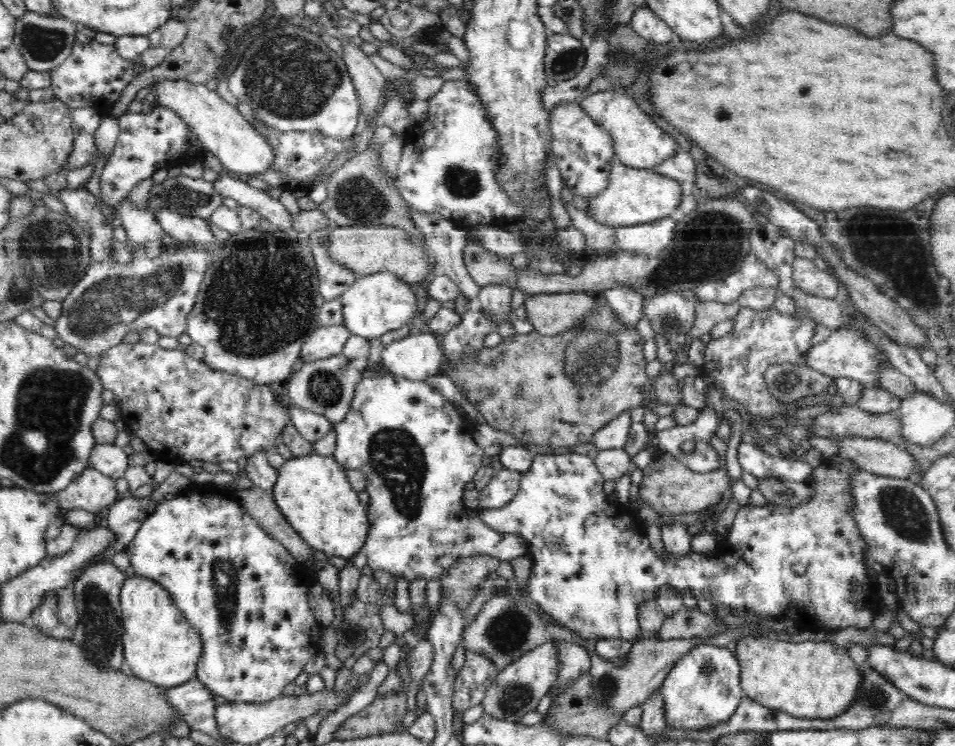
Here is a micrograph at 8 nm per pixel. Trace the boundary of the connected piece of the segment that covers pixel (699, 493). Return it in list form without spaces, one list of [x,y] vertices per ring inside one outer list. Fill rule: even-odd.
[[[716,438],[716,450],[720,455],[720,468],[701,473],[686,468],[673,456],[656,456],[648,466],[642,469],[643,480],[639,485],[638,497],[640,496],[659,515],[688,514],[688,512],[701,512],[714,507],[724,498],[724,492],[729,489],[728,484],[730,484],[725,459],[728,442]]]

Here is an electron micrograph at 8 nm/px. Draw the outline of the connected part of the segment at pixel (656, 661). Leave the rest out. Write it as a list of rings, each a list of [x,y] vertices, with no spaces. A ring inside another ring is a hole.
[[[545,623],[545,626],[548,628],[548,633],[552,640],[576,644],[588,650],[590,659],[592,659],[589,671],[589,675],[592,677],[592,692],[590,692],[588,699],[590,699],[590,702],[596,703],[596,705],[603,706],[603,708],[611,708],[611,710],[617,712],[617,714],[622,715],[626,714],[630,708],[644,705],[663,687],[666,675],[674,668],[678,660],[680,660],[682,656],[686,656],[688,652],[694,650],[696,646],[703,644],[704,641],[702,637],[666,641],[654,638],[643,638],[633,644],[628,654],[628,660],[626,660],[622,666],[614,666],[613,663],[602,659],[598,653],[596,653],[596,641],[584,639],[566,627],[555,626],[552,623]]]

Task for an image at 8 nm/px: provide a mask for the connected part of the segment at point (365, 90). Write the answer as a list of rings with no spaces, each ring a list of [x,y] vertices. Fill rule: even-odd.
[[[343,43],[343,51],[340,55],[357,90],[359,112],[366,115],[368,125],[372,124],[374,118],[378,116],[378,106],[387,80],[374,67],[368,55],[354,43]]]

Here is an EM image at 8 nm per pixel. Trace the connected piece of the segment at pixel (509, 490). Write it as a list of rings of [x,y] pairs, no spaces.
[[[503,468],[496,471],[479,496],[479,508],[495,509],[508,504],[520,488],[522,473]]]

